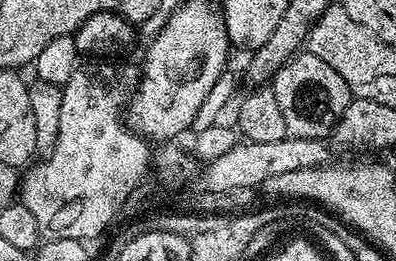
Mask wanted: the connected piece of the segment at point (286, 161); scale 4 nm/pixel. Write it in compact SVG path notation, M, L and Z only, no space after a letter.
M289 138L282 142L237 142L230 151L220 158L207 161L203 169L202 188L218 192L244 186L253 190L259 189L270 178L278 174L287 174L289 170L306 170L327 165L329 145L323 139L307 140L306 138Z

